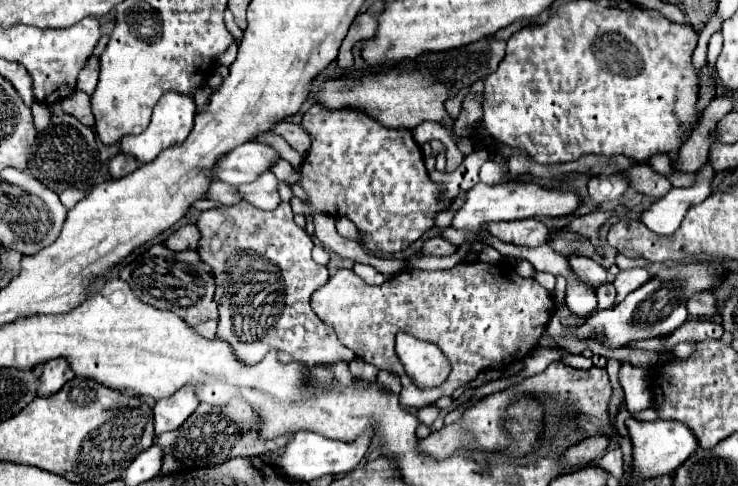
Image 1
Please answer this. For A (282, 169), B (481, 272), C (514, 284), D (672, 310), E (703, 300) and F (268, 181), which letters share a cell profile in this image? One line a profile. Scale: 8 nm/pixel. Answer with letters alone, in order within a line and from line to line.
A
B C
D
E
F

